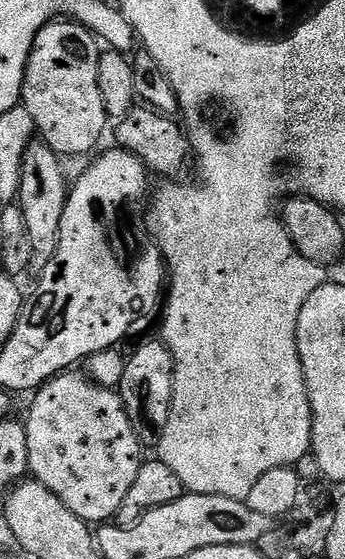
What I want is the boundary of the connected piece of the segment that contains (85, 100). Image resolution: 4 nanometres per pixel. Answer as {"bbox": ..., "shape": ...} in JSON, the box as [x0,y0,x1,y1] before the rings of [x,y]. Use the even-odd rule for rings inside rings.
{"bbox":[21,21,107,155],"shape":[[[72,21],[51,22],[35,37],[33,52],[25,70],[21,103],[31,117],[40,142],[49,146],[56,155],[85,155],[88,151],[98,150],[97,142],[105,131],[105,123],[107,124],[103,93],[99,93],[99,61],[102,54],[97,36],[83,25]]]}

